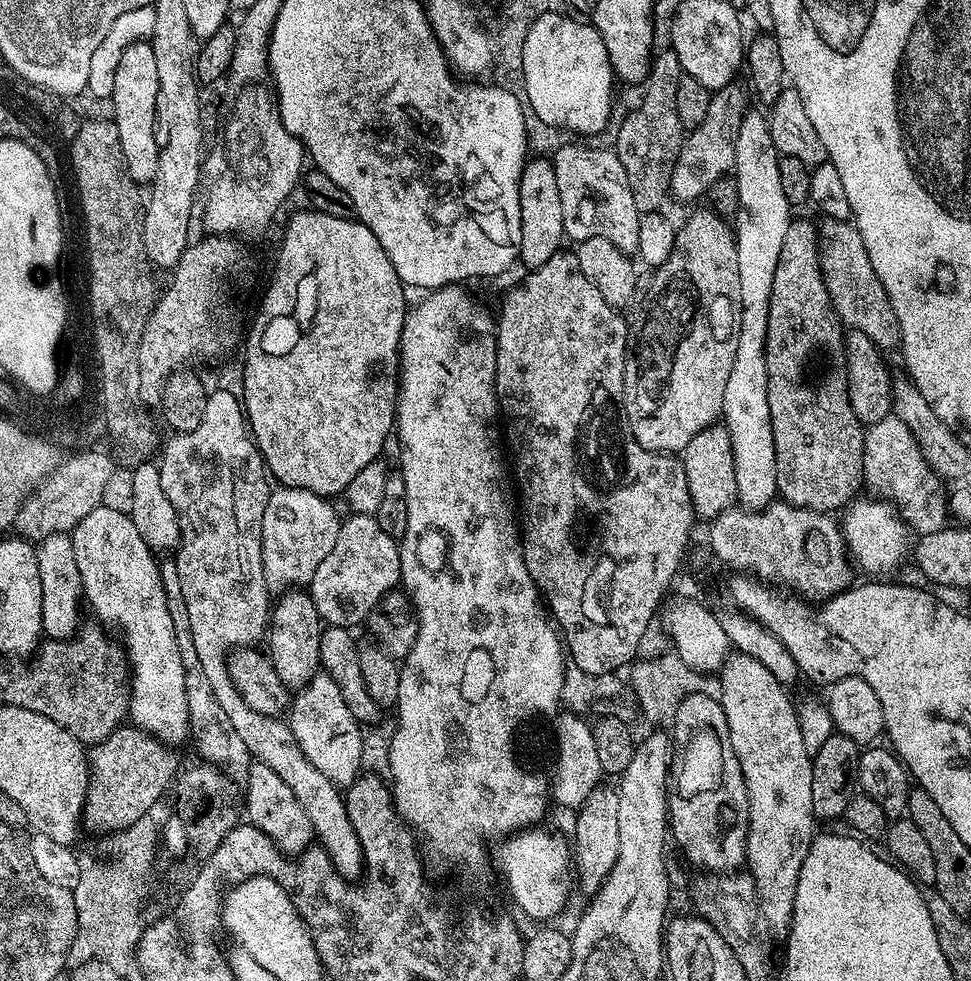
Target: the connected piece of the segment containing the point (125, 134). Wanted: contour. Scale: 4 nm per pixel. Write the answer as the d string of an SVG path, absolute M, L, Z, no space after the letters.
M148 40L126 46L112 79L111 119L118 130L120 157L133 181L151 182L158 170L160 141L156 139L156 99L158 98L158 65Z

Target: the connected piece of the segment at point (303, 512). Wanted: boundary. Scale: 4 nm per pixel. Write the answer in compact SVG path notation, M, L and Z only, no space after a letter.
M283 486L269 491L266 510L262 514L262 562L264 581L269 593L283 594L311 585L314 570L322 566L322 558L330 554L338 542L342 516L336 513L331 499L301 488Z

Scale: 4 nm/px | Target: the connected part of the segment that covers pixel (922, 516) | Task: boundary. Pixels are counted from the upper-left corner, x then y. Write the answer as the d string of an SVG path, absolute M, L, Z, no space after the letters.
M889 414L878 422L867 425L864 429L864 453L862 454L862 470L864 471L863 487L868 488L873 497L891 501L897 512L917 537L934 534L949 523L948 495L944 493L944 483L940 481L937 469L928 465L912 428L897 414Z

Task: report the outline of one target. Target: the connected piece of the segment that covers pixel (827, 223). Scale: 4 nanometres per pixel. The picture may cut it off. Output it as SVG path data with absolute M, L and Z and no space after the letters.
M828 216L818 224L820 269L830 302L845 329L862 330L862 334L866 334L866 338L870 338L870 342L874 342L878 349L899 349L900 327L894 306L890 306L890 298L882 282L878 282L878 274L874 274L874 266L870 266L870 254L866 254L866 242L862 242L862 234L858 234L855 223L845 220Z

